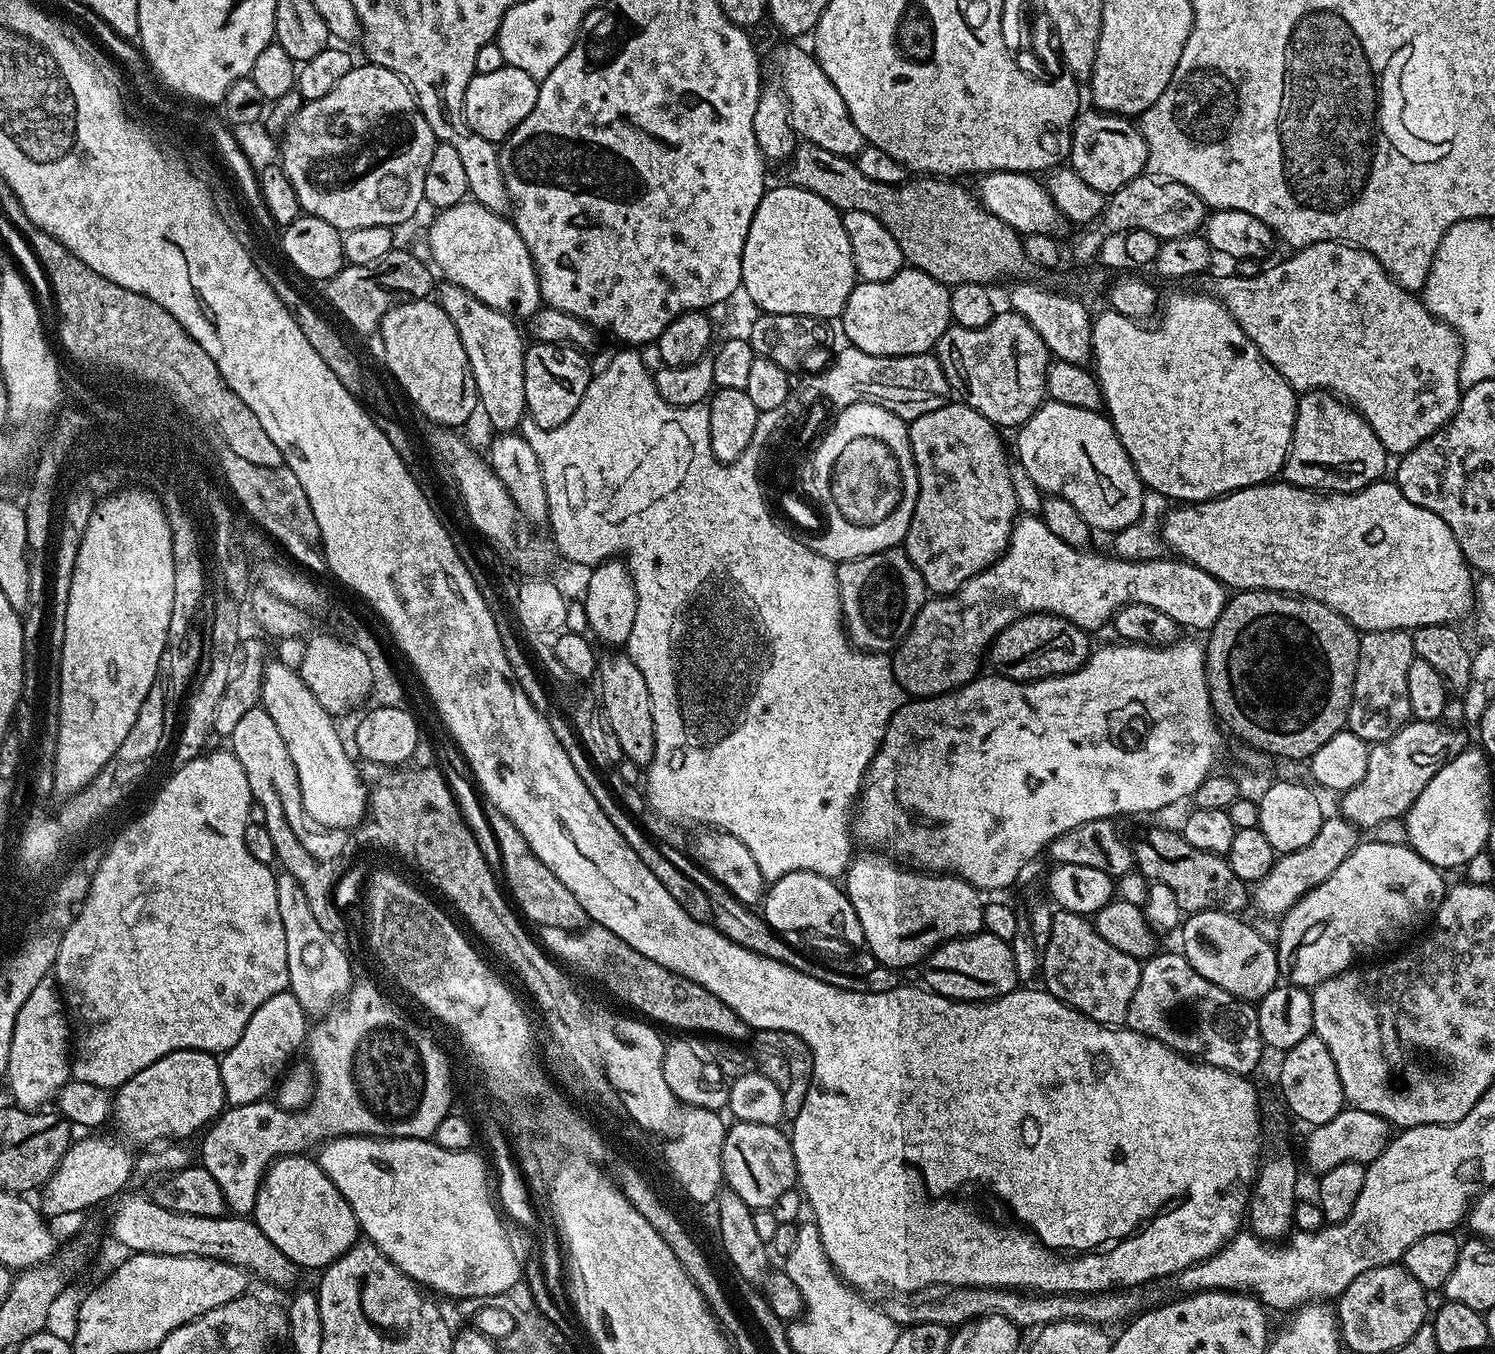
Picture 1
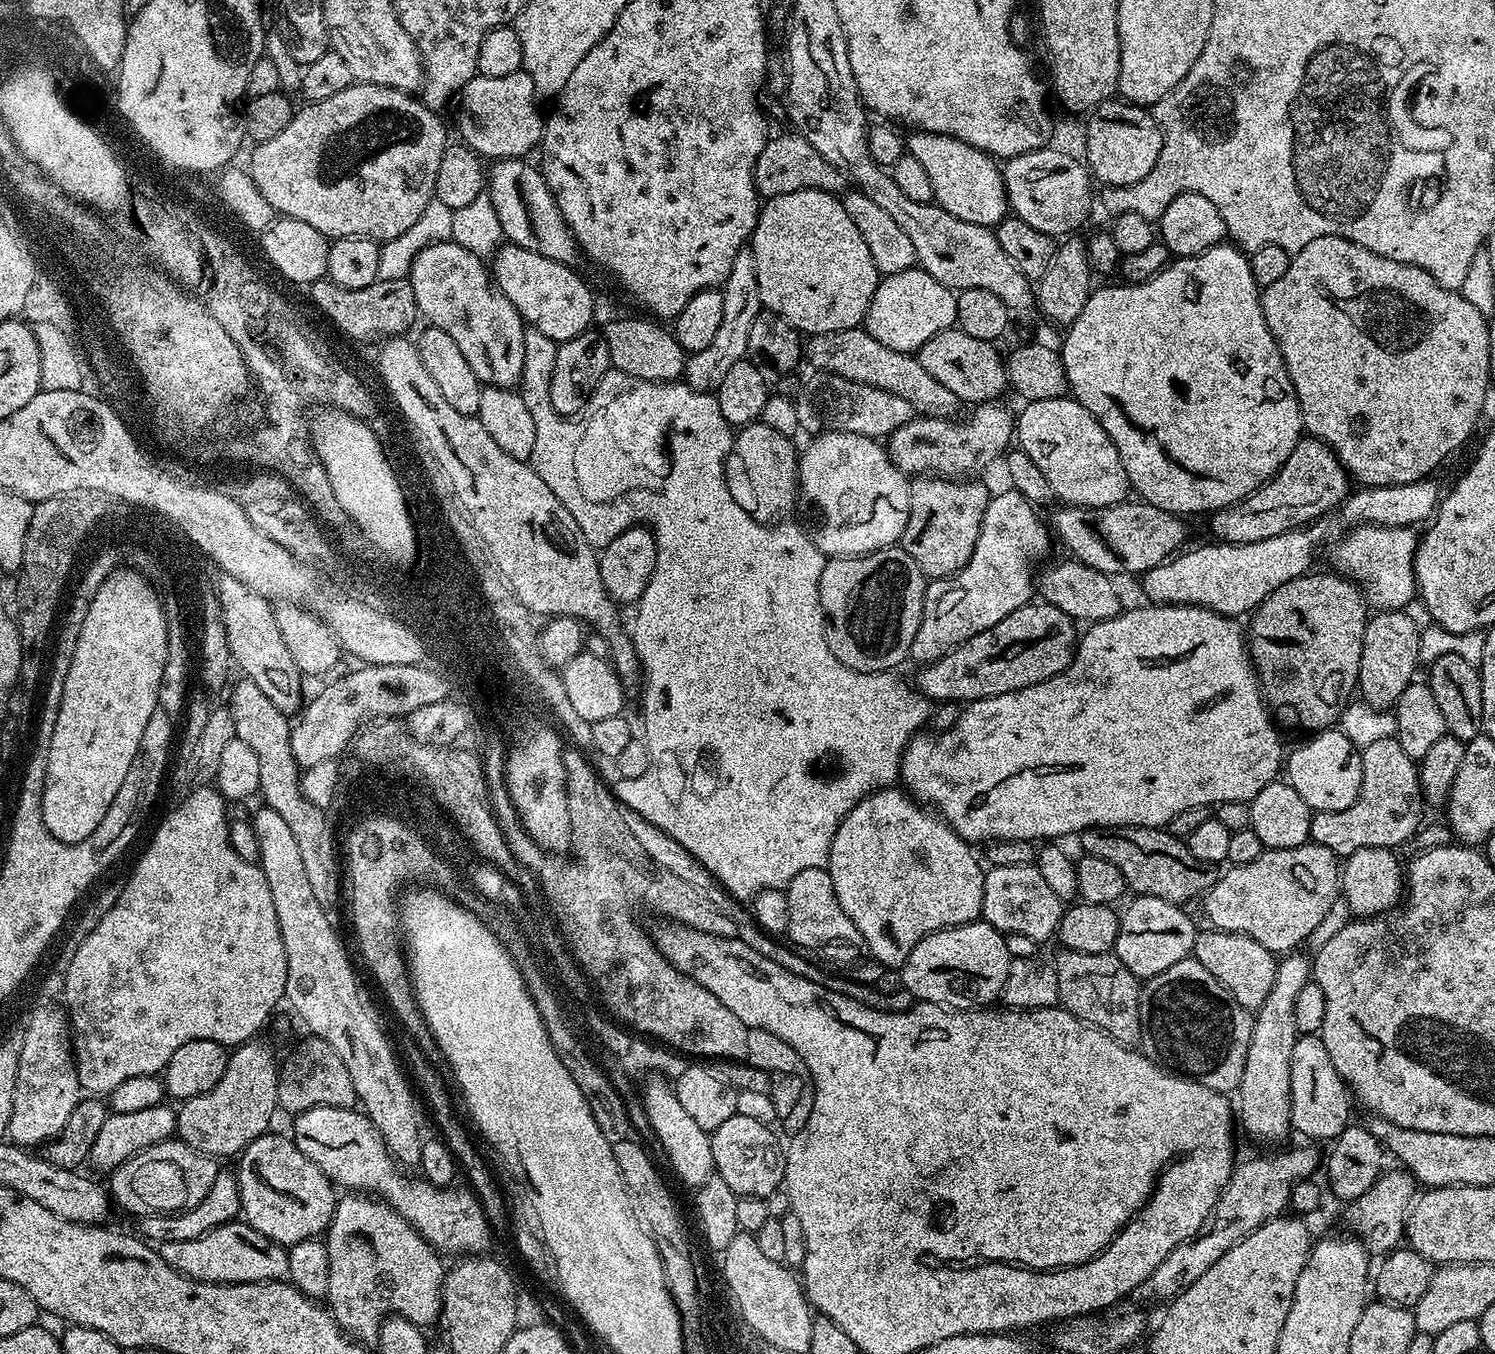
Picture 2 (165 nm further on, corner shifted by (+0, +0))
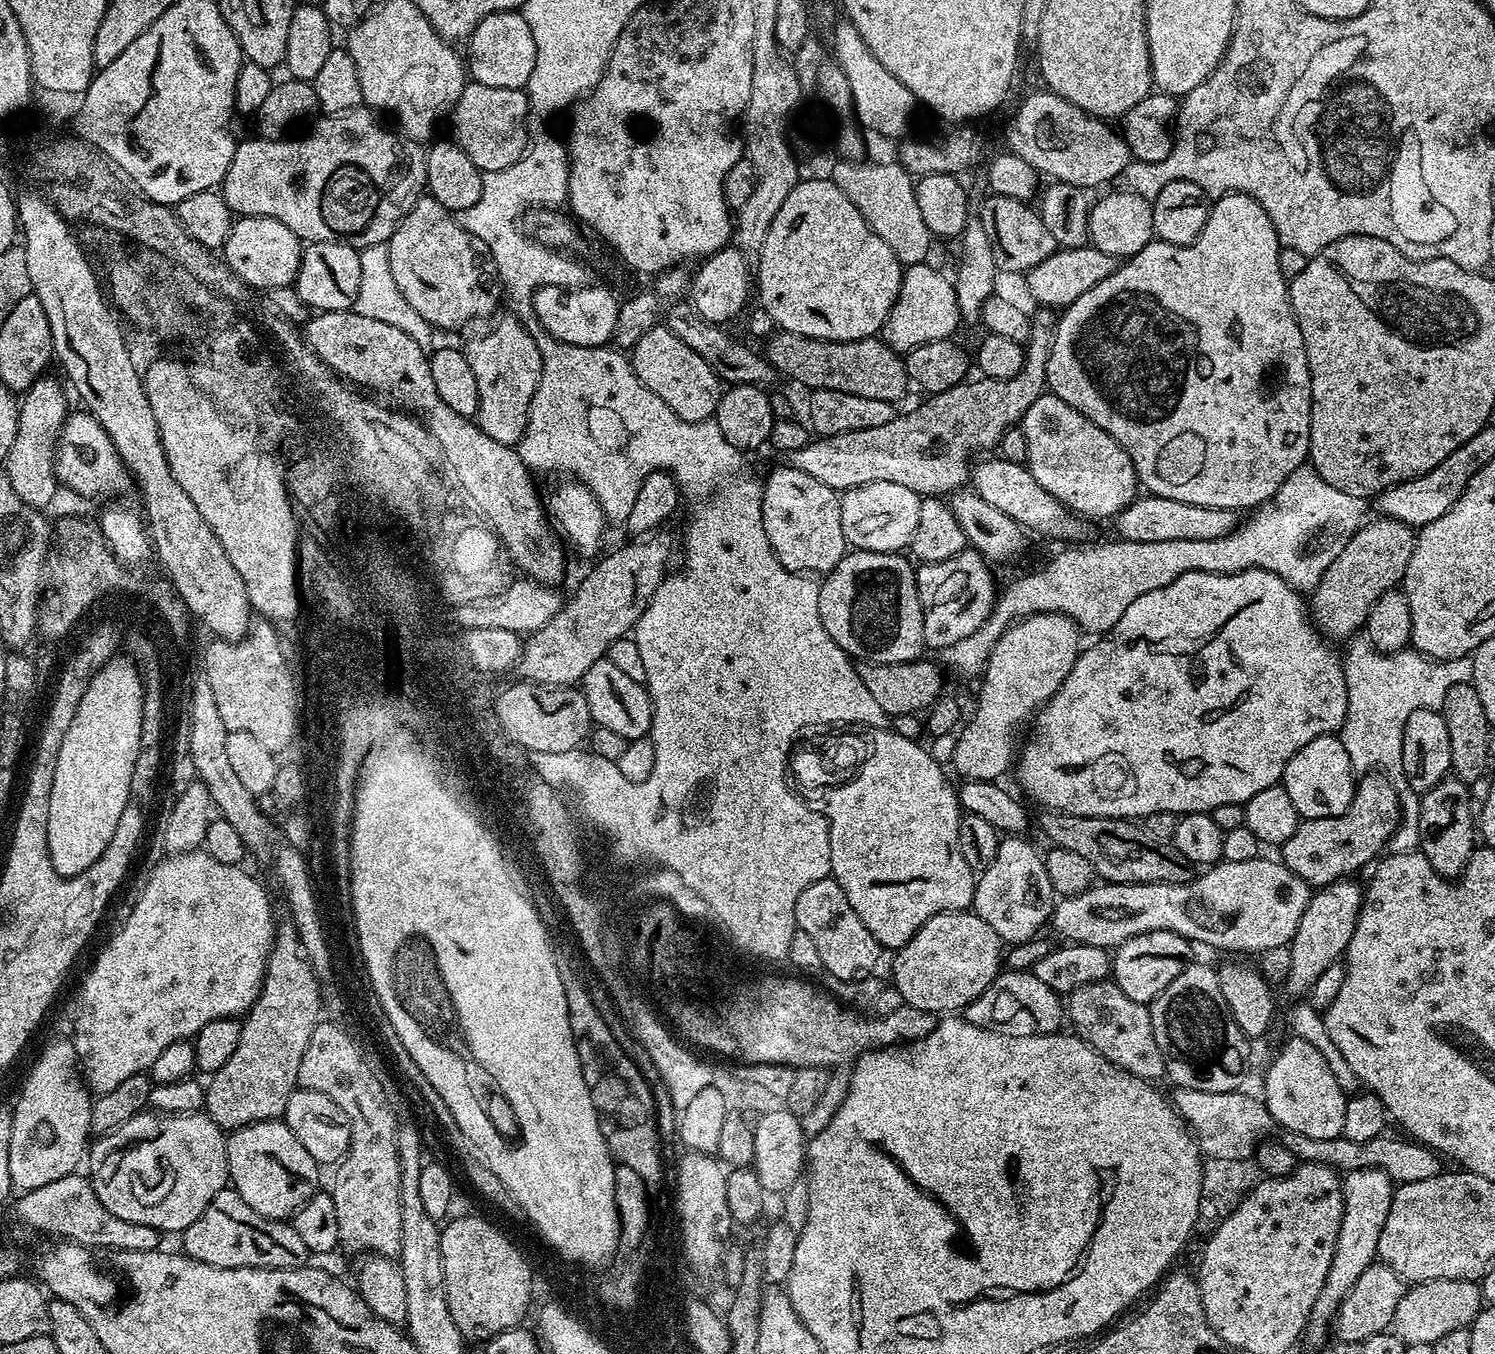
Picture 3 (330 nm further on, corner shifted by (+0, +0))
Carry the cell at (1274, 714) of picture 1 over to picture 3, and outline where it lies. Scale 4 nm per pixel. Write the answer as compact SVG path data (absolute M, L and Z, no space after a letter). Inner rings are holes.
M1388 516L1375 519L1361 523L1360 527L1339 545L1336 557L1330 562L1330 566L1319 573L1317 580L1320 581L1312 592L1312 600L1310 596L1310 620L1320 635L1329 641L1337 642L1336 640L1344 639L1347 641L1355 637L1359 633L1356 631L1359 628L1361 631L1367 625L1374 602L1378 602L1378 598L1382 598L1382 594L1386 594L1391 588L1397 587L1404 579L1406 566L1410 566L1410 554L1414 554L1416 541L1416 532L1412 525L1391 520Z

